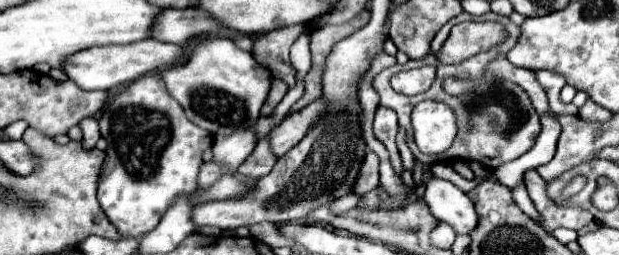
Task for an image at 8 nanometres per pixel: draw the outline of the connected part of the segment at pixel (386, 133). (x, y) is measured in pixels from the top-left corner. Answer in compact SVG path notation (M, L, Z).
M379 106L377 112L375 112L373 132L375 132L377 140L381 140L385 144L385 148L389 150L393 170L397 174L401 174L403 172L403 166L401 166L401 156L399 156L397 144L395 144L395 136L397 136L397 114L393 110L389 110L389 108Z

